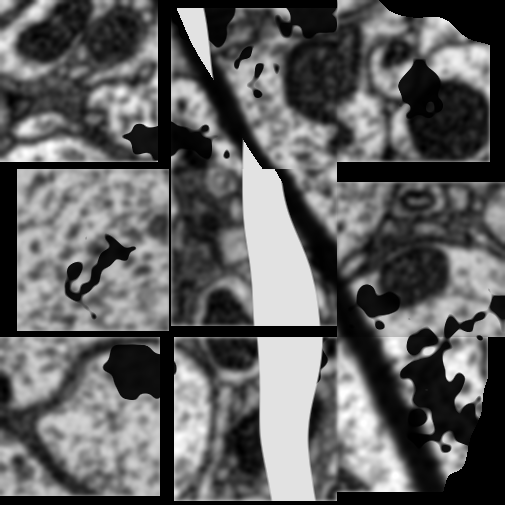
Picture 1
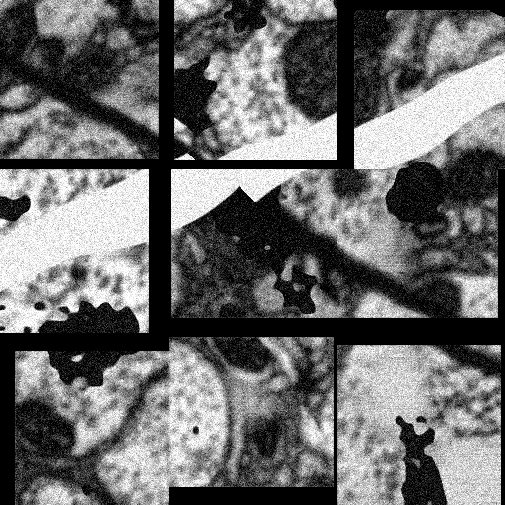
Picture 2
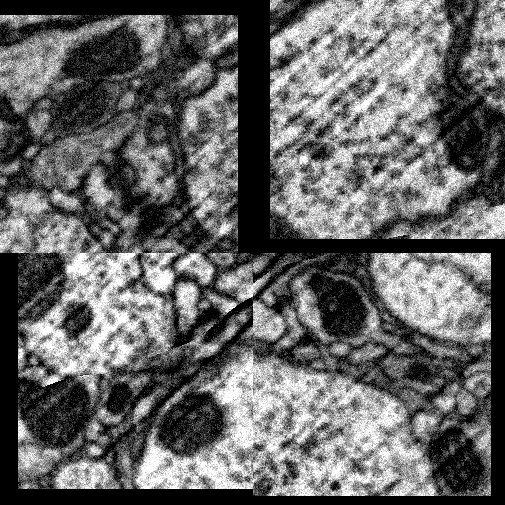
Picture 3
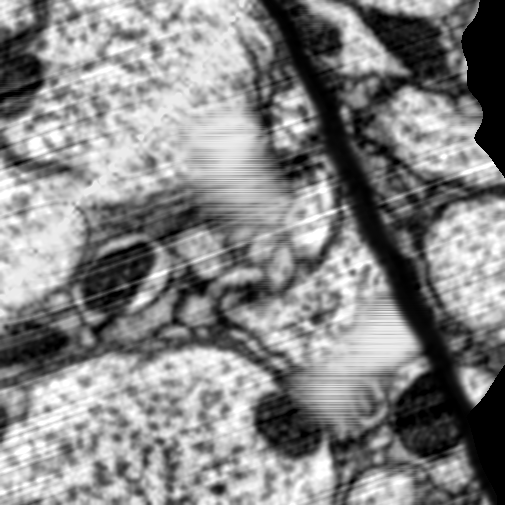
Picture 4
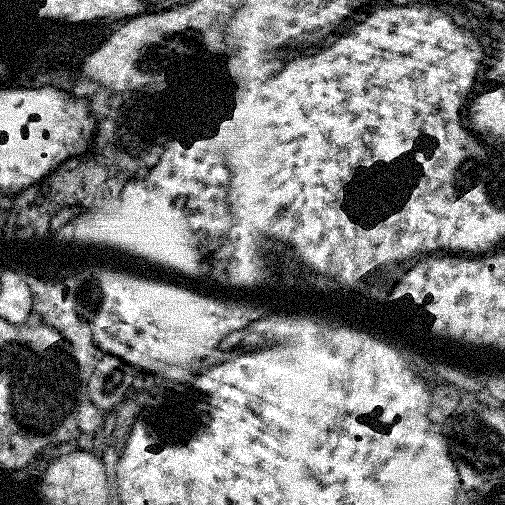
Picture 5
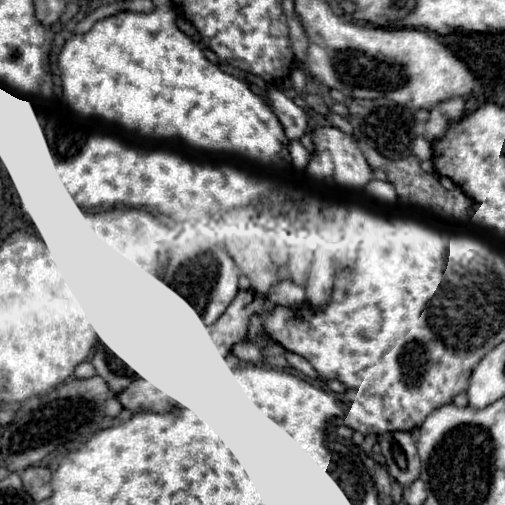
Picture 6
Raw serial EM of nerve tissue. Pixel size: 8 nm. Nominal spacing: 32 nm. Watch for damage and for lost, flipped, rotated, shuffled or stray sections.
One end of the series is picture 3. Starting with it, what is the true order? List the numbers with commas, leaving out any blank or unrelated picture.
3, 2, 1, 4, 6, 5

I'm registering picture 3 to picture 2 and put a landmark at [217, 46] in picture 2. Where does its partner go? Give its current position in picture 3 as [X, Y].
[11, 196]

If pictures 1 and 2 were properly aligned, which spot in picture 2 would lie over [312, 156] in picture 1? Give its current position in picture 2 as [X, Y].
[317, 199]

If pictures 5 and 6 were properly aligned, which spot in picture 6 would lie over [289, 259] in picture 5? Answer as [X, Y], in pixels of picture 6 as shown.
[259, 204]

